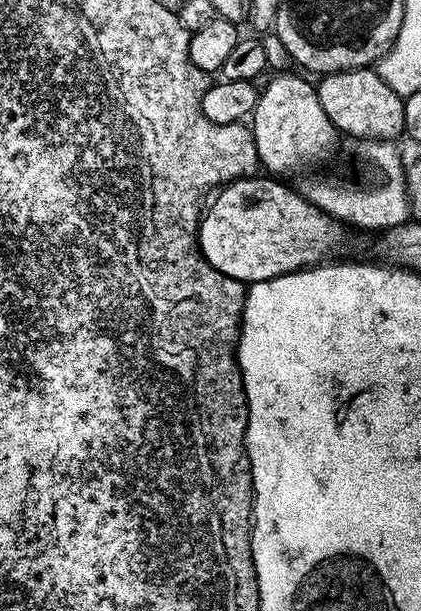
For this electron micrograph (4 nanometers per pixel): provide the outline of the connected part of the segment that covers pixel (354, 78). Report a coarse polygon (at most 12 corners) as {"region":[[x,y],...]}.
{"region":[[375,67],[329,72],[318,102],[337,133],[404,136],[404,97]]}

